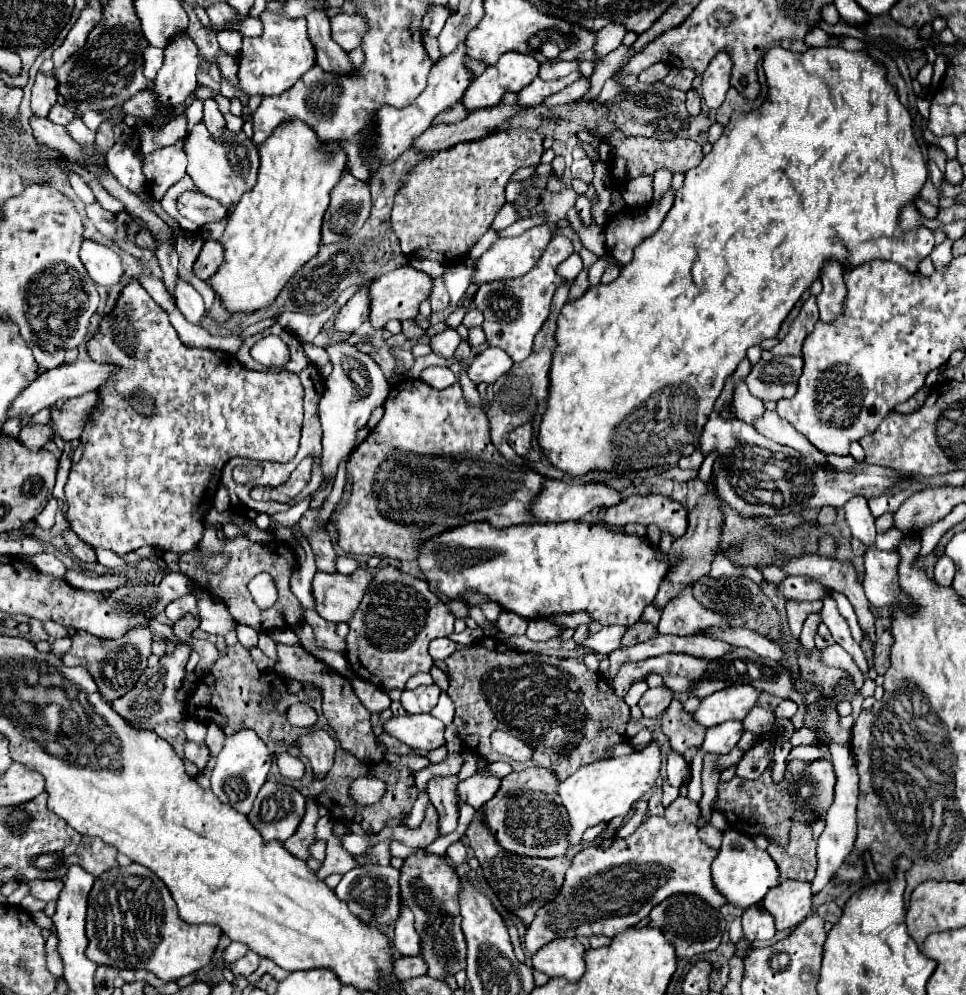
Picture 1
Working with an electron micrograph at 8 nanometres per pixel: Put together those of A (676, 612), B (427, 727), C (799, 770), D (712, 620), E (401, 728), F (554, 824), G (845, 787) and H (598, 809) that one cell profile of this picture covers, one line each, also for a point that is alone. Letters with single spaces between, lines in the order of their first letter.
A D
B E
C
F
G
H

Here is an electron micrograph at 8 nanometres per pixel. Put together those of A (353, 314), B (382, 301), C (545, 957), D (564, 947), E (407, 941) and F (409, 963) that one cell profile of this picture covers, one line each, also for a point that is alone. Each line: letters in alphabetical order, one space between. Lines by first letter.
A
B
C D
E
F

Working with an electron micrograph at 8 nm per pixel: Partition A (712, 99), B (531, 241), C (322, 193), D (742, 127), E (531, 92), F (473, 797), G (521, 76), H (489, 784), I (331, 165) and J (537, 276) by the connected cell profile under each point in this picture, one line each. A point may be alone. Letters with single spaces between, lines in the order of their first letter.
A
B
C I
D
E
F H
G
J

